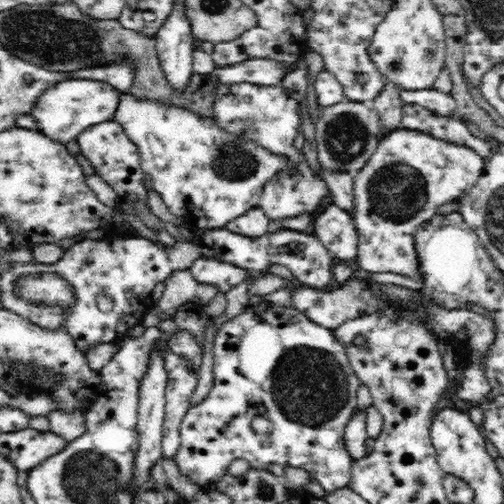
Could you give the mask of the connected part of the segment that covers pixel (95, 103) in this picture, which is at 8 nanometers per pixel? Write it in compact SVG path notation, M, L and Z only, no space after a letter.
M68 79L52 84L36 98L32 110L36 131L46 135L48 139L65 146L83 130L101 122L114 121L114 112L118 106L120 93L108 83L97 80Z

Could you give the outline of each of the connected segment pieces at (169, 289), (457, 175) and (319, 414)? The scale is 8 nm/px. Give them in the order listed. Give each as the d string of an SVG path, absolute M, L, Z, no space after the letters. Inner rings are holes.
M189 269L173 271L163 283L164 293L160 301L156 302L158 306L144 315L142 326L146 329L154 328L162 314L173 316L175 309L182 304L206 305L216 294L222 293L217 284L198 282Z
M396 128L377 144L368 162L355 173L353 184L353 221L360 235L360 268L369 273L393 273L422 280L420 259L416 253L416 234L432 220L438 206L458 202L483 173L484 161L467 146L450 144L423 131Z
M262 302L258 306L249 306L244 312L236 314L232 320L228 320L220 326L218 332L210 333L210 343L214 344L214 380L213 387L209 395L199 404L193 405L186 411L179 426L179 438L181 440L178 452L173 456L174 462L182 471L184 476L188 476L196 484L211 486L218 482L226 474L229 464L236 458L246 460L251 468L266 469L268 464L277 462L282 466L294 466L294 468L303 468L312 479L316 479L322 491L329 494L332 490L338 490L342 487L348 487L351 481L351 470L355 458L348 452L345 445L344 435L352 415L357 408L356 392L360 380L352 370L349 358L347 357L347 346L336 338L335 331L325 326L320 326L312 322L303 312L294 308L284 308L284 306L274 306L268 302ZM262 416L269 420L271 424L265 436L261 436L252 429L252 421L255 417Z

